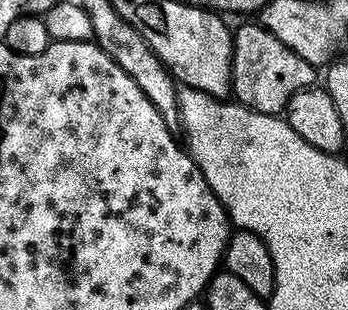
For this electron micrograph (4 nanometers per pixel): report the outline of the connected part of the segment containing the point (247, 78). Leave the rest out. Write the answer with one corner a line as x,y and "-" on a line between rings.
257,22
245,24
232,33
233,40
233,81
232,95
236,103
253,112
262,112
268,116
284,113
285,107
299,90
314,87
315,68
301,60
275,38
274,34
261,27

